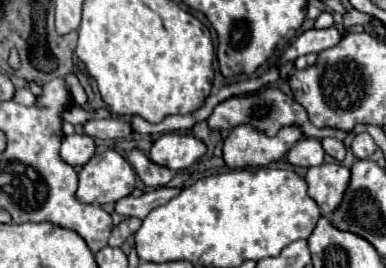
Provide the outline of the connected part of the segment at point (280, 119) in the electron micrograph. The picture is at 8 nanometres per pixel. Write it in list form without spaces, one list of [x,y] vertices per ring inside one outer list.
[[[267,86],[267,88],[263,88],[263,90],[255,92],[255,94],[229,98],[229,100],[217,104],[215,110],[211,112],[211,116],[207,118],[207,122],[209,122],[211,128],[217,128],[217,130],[231,130],[231,128],[235,128],[239,124],[253,124],[259,130],[267,132],[269,136],[277,134],[277,130],[281,126],[291,126],[291,124],[301,126],[301,130],[303,130],[305,136],[313,136],[313,138],[319,138],[319,140],[323,140],[327,136],[335,136],[335,138],[343,140],[343,138],[349,136],[349,132],[343,132],[343,130],[337,130],[337,128],[317,128],[317,126],[313,126],[309,122],[309,118],[305,114],[305,108],[301,104],[297,104],[295,100],[291,100],[289,96],[285,96],[281,90],[271,88],[271,86]]]

